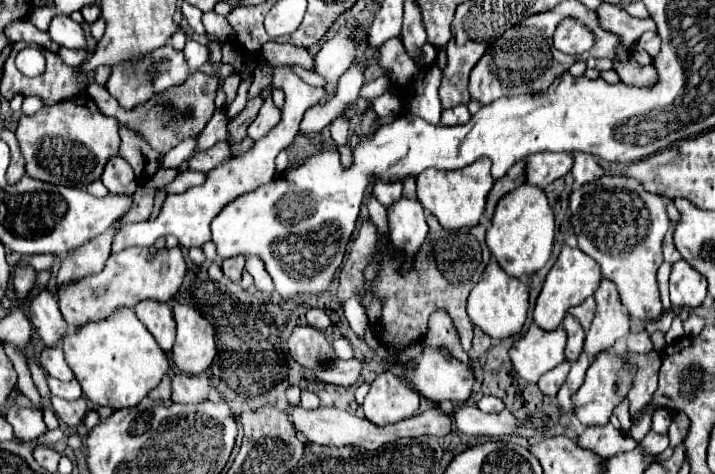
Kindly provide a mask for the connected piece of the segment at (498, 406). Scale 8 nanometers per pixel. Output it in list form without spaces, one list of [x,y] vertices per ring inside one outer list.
[[[484,396],[480,402],[478,402],[478,408],[482,412],[490,412],[490,414],[496,414],[496,412],[502,412],[504,410],[504,404],[500,398],[492,398],[492,396]]]

